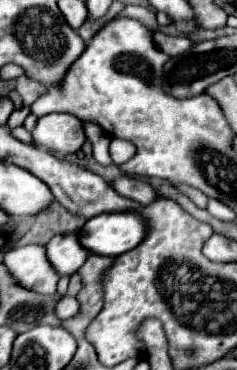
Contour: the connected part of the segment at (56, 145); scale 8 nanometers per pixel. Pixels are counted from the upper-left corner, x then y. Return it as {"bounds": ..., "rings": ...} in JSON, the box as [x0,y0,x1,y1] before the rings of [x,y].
{"bounds":[34,113,84,153],"rings":[[[48,113],[40,117],[34,131],[34,143],[58,153],[76,153],[84,141],[84,123],[72,113]]]}

